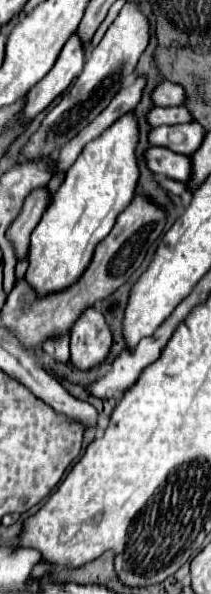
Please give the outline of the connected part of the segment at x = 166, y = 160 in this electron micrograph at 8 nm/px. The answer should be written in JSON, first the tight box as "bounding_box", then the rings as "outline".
{"bounding_box":[146,147,192,181],"outline":[[[150,147],[146,151],[146,163],[152,173],[156,175],[166,175],[176,181],[190,181],[192,177],[192,159],[188,155],[172,153],[170,149],[164,147]]]}

